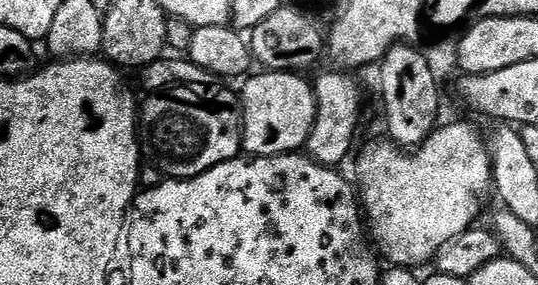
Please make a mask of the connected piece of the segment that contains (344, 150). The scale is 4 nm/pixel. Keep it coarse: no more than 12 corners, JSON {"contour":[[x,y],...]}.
{"contour":[[353,73],[313,83],[304,150],[331,168],[354,146],[362,90]]}

